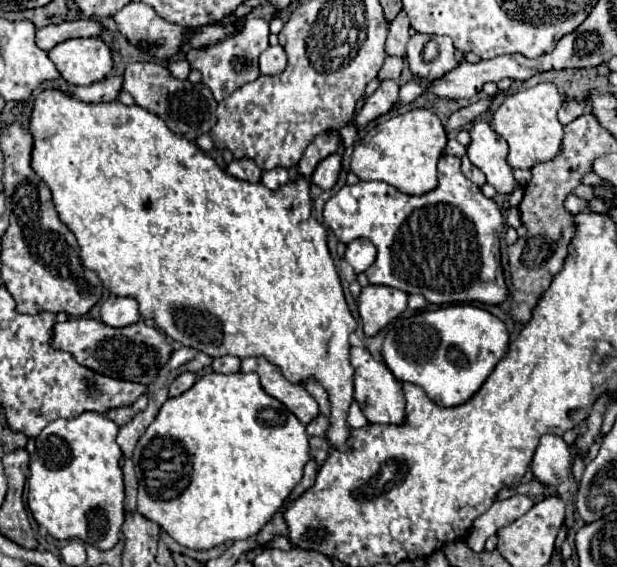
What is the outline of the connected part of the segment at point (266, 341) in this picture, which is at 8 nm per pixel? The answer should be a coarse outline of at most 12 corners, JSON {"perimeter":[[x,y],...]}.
{"perimeter":[[35,98],[81,262],[171,340],[265,356],[347,452],[358,323],[311,216],[141,106]]}

